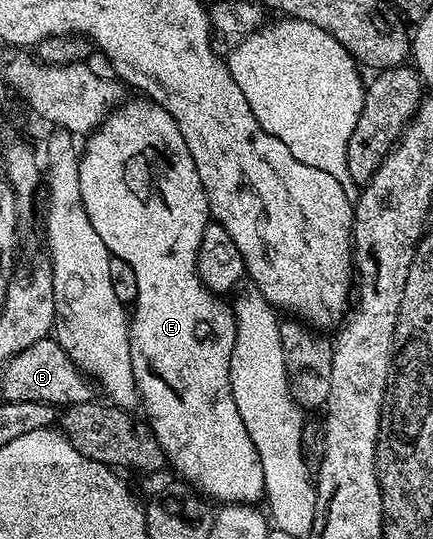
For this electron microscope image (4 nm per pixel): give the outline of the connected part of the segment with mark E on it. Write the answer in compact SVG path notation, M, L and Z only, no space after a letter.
M148 98L126 99L124 103L113 109L95 132L88 133L86 144L79 156L79 194L83 194L83 206L87 210L87 218L91 218L91 226L103 238L103 246L116 259L127 262L131 270L135 270L137 279L137 299L131 312L129 325L129 345L131 346L131 370L137 379L137 389L141 392L141 404L149 417L149 429L155 434L159 446L165 451L165 459L178 472L178 477L192 484L202 496L221 504L257 504L264 497L265 483L263 482L263 462L259 462L259 454L255 450L255 442L251 442L251 434L247 434L247 426L243 426L243 418L239 418L239 410L235 406L235 398L229 385L231 370L231 354L235 350L237 323L230 301L217 295L201 281L197 272L197 251L203 240L204 228L209 225L209 203L203 190L203 182L199 182L199 170L195 170L195 158L191 158L191 150L187 150L187 142L183 142L183 134L163 110L163 106L154 104Z

